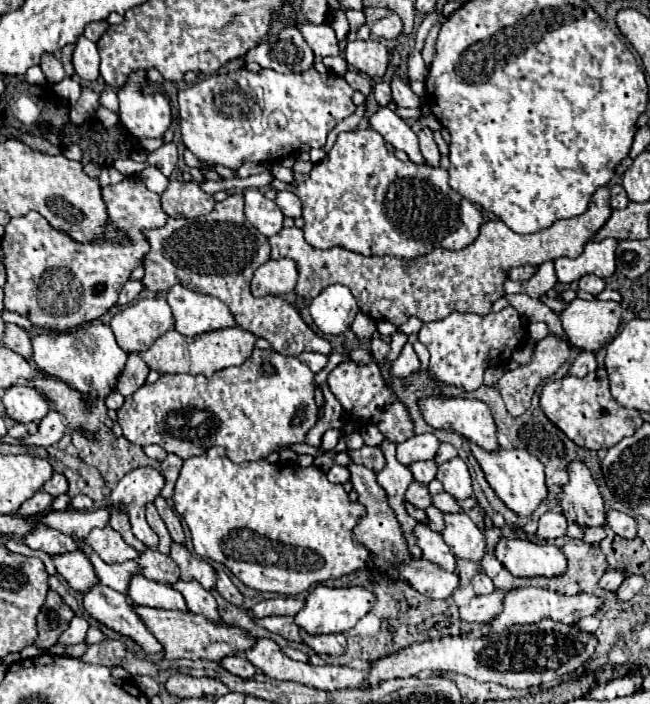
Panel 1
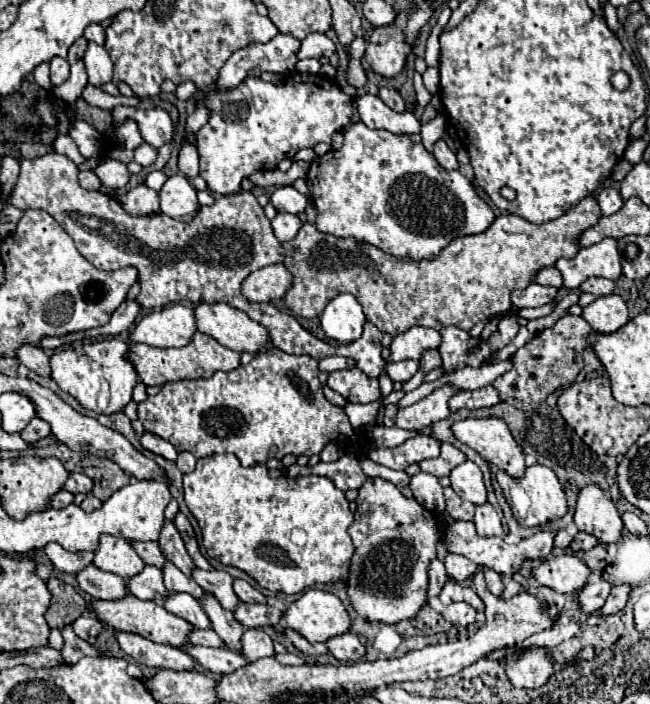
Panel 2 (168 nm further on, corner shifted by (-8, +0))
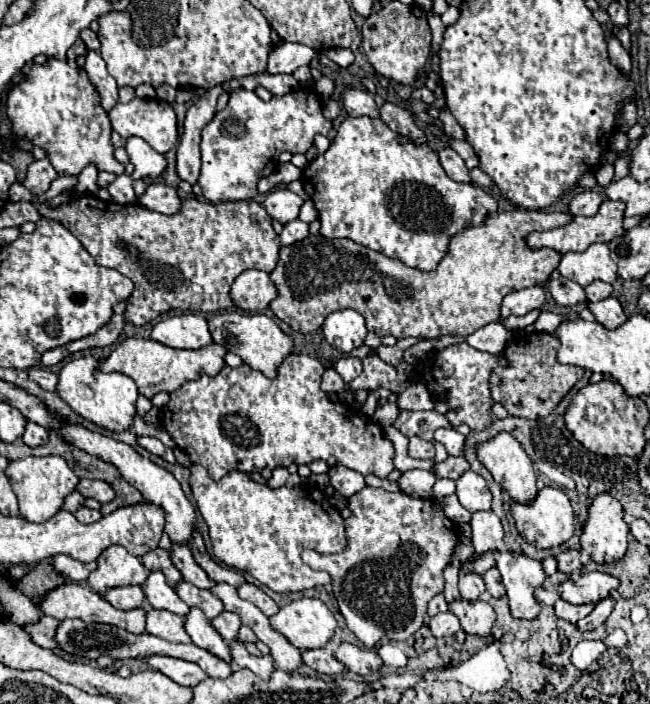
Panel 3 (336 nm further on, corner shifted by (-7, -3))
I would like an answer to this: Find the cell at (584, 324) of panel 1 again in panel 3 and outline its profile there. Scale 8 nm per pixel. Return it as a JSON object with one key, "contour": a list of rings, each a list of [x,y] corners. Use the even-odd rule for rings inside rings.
{"contour":[[[609,296],[607,300],[589,302],[587,308],[593,312],[595,320],[597,320],[599,324],[603,324],[605,328],[609,328],[609,330],[619,328],[619,326],[627,320],[627,316],[625,316],[625,312],[623,312],[619,300],[613,298],[613,296]]]}

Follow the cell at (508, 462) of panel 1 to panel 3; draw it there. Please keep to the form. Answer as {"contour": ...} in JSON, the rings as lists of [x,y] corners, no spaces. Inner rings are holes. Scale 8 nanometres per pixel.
{"contour":[[[557,486],[541,488],[529,504],[519,504],[519,502],[511,500],[511,514],[515,518],[519,534],[527,542],[535,544],[537,548],[549,550],[553,546],[559,546],[561,542],[569,540],[573,536],[573,530],[575,530],[575,512],[571,508],[571,502],[569,502],[567,494]]]}

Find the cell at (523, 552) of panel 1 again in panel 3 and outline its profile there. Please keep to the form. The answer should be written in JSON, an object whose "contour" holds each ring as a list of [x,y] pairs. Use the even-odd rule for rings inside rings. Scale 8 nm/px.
{"contour":[[[587,572],[587,574],[581,574],[577,580],[569,578],[561,582],[557,588],[557,594],[571,604],[589,604],[609,596],[609,592],[615,590],[617,586],[619,586],[619,580],[609,574]]]}

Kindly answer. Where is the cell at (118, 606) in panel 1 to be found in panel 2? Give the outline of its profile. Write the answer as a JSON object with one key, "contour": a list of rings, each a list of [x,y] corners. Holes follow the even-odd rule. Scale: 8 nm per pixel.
{"contour":[[[118,633],[118,643],[122,651],[132,655],[140,665],[148,665],[156,669],[172,669],[172,671],[196,669],[196,661],[178,647],[160,645],[144,637],[136,637],[134,633]]]}

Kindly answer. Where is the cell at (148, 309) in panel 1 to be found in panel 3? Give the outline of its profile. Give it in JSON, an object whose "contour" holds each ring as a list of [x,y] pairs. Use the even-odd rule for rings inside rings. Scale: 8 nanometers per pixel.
{"contour":[[[193,312],[163,318],[151,328],[149,338],[169,348],[189,348],[189,350],[203,348],[213,342],[207,330],[207,320]]]}

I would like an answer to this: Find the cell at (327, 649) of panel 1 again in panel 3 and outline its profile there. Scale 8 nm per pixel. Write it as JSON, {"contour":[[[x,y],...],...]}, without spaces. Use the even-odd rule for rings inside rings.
{"contour":[[[343,642],[337,650],[335,650],[335,658],[351,672],[355,674],[369,674],[375,672],[381,666],[381,658],[377,656],[377,652],[373,652],[371,648],[359,648],[355,644]]]}

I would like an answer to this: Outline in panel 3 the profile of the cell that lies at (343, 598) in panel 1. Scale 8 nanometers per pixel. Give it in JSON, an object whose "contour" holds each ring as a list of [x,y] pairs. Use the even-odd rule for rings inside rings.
{"contour":[[[319,598],[293,600],[271,616],[269,622],[299,650],[325,648],[337,628],[333,612]]]}

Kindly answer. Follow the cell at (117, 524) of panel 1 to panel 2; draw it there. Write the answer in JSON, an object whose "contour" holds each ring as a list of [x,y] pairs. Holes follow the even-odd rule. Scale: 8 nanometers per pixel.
{"contour":[[[136,541],[136,543],[132,543],[132,547],[136,549],[136,553],[140,555],[140,559],[142,559],[146,565],[154,565],[154,567],[158,567],[158,569],[164,567],[166,557],[162,555],[158,543],[154,543],[154,541],[150,541],[150,543],[140,543],[140,541]]]}

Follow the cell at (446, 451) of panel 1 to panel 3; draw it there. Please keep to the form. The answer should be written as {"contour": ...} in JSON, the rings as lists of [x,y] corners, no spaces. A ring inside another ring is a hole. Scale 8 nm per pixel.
{"contour":[[[447,456],[445,462],[435,462],[435,476],[437,478],[457,480],[465,470],[469,470],[469,462],[463,456]]]}

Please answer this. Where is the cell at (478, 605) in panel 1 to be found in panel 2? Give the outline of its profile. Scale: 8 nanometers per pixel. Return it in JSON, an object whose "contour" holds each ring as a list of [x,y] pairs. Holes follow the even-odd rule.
{"contour":[[[452,603],[442,611],[442,617],[452,625],[466,627],[466,625],[476,621],[476,611],[470,605],[464,605],[464,603]]]}

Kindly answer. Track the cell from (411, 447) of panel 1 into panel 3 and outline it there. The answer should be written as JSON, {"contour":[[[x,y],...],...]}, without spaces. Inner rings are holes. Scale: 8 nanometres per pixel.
{"contour":[[[413,436],[409,440],[409,456],[411,458],[421,458],[421,460],[433,460],[435,458],[435,448],[431,442],[419,438],[419,436]]]}

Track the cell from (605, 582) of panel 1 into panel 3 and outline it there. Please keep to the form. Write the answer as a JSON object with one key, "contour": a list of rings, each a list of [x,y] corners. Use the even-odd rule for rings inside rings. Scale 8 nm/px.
{"contour":[[[561,598],[555,602],[555,614],[559,618],[563,618],[563,620],[569,620],[569,622],[579,622],[587,614],[591,614],[593,608],[595,608],[595,604],[579,604],[579,606],[575,606],[575,604],[567,604]]]}

